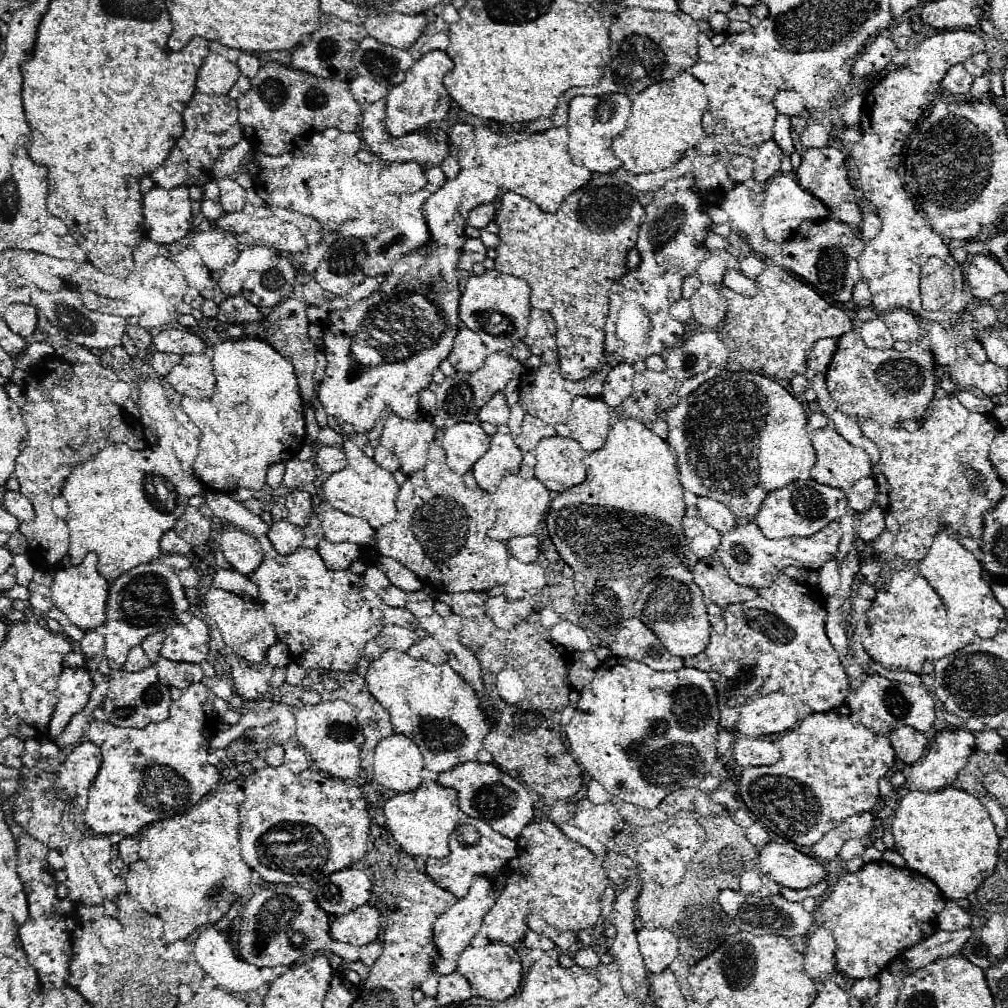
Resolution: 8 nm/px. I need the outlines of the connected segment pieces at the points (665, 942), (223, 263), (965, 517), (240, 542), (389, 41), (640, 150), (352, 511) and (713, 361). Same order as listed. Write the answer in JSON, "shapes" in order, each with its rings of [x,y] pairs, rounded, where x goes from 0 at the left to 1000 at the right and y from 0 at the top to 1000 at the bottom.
{"shapes":[[[[638,920],[632,924],[632,932],[636,938],[636,947],[640,951],[640,959],[646,965],[660,963],[674,945],[672,930],[662,922]]],[[[221,227],[192,228],[188,235],[191,247],[199,253],[207,269],[223,269],[235,257],[235,237]]],[[[947,390],[926,396],[922,414],[908,428],[878,424],[864,416],[854,418],[854,428],[874,447],[876,469],[884,481],[884,511],[894,523],[888,537],[890,551],[896,555],[918,553],[936,519],[951,531],[973,533],[975,511],[987,503],[997,485],[979,455],[979,445],[993,426],[995,422],[985,410],[959,406]]],[[[237,523],[225,525],[219,531],[219,547],[223,555],[239,568],[249,568],[261,555],[259,539]]],[[[418,13],[414,15],[376,15],[370,19],[364,19],[362,23],[364,35],[372,37],[374,41],[382,45],[390,45],[394,49],[406,47],[418,33],[422,25],[422,17]]],[[[682,70],[664,80],[654,80],[640,90],[632,92],[626,100],[626,124],[606,144],[608,154],[616,160],[616,166],[626,174],[646,172],[652,168],[666,166],[684,146],[688,146],[695,132],[695,114],[701,108],[697,96],[697,82],[688,78]]],[[[344,436],[340,439],[340,449],[344,453],[344,463],[326,471],[320,485],[322,485],[322,495],[326,497],[326,501],[330,505],[336,505],[344,511],[350,511],[350,513],[358,513],[362,517],[366,517],[366,521],[370,525],[382,521],[382,519],[388,519],[394,511],[394,505],[392,505],[392,495],[394,495],[394,479],[392,479],[392,471],[378,465],[368,453],[364,453],[360,449],[360,445],[350,438],[350,436]]],[[[697,326],[686,332],[678,342],[668,342],[660,354],[662,370],[680,378],[689,372],[699,370],[701,366],[721,360],[721,344],[709,326]]]]}

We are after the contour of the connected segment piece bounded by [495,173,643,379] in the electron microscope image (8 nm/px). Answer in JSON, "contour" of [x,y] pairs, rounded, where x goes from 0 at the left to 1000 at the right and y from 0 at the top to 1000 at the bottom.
{"contour":[[[598,172],[598,174],[588,174],[576,188],[568,189],[559,199],[559,203],[553,211],[541,211],[533,203],[529,203],[529,199],[525,199],[523,195],[513,193],[509,189],[503,189],[497,195],[496,202],[497,204],[491,215],[491,221],[495,223],[495,231],[493,231],[495,233],[495,243],[493,243],[493,255],[491,255],[493,263],[491,263],[491,267],[521,277],[525,281],[525,287],[527,287],[527,291],[525,291],[527,293],[527,297],[525,297],[527,303],[531,307],[539,307],[539,309],[545,309],[549,313],[549,318],[551,318],[551,324],[553,324],[553,348],[555,348],[557,372],[563,374],[563,376],[580,376],[580,374],[588,372],[598,362],[598,346],[596,344],[598,344],[598,326],[600,326],[600,320],[602,320],[602,314],[604,314],[604,283],[618,273],[618,269],[620,269],[620,249],[630,243],[632,233],[634,233],[634,221],[638,219],[638,205],[632,201],[630,189],[622,182],[618,182],[612,174]]]}

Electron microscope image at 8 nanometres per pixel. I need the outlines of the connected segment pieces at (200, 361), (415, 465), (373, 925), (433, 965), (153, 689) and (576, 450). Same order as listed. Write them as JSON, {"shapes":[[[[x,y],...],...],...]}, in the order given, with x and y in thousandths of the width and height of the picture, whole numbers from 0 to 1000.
{"shapes":[[[[203,350],[180,352],[180,358],[170,366],[166,378],[174,388],[191,396],[205,396],[211,390],[211,362]]],[[[388,412],[382,418],[382,430],[376,436],[376,439],[394,453],[400,471],[408,471],[424,459],[428,438],[430,422],[426,416],[404,418],[394,412]]],[[[362,896],[354,902],[346,904],[344,908],[338,908],[328,918],[328,930],[336,936],[348,936],[348,938],[364,938],[370,936],[378,926],[378,908],[376,904]]],[[[491,868],[491,872],[483,872],[483,870],[469,872],[463,890],[457,892],[457,894],[453,894],[447,902],[443,902],[434,912],[432,926],[430,926],[432,947],[428,949],[428,955],[426,955],[426,961],[424,961],[424,969],[416,975],[416,983],[420,983],[422,989],[433,989],[436,969],[439,969],[443,965],[449,965],[453,961],[453,947],[457,943],[461,943],[469,936],[469,932],[475,928],[475,924],[477,924],[477,910],[489,898],[491,886],[500,878],[498,875],[494,875],[495,872],[495,868]]],[[[146,662],[142,666],[114,666],[112,674],[108,676],[108,686],[104,691],[104,711],[110,719],[118,719],[118,721],[144,721],[150,715],[164,715],[168,711],[168,703],[170,703],[170,691],[168,691],[168,682],[160,680],[156,674],[156,664],[154,662]]],[[[559,434],[539,436],[529,447],[529,451],[531,451],[529,473],[541,477],[541,481],[545,481],[545,487],[559,489],[570,481],[576,481],[576,477],[580,477],[582,473],[578,463],[578,455],[582,453],[582,449],[568,436]]]]}

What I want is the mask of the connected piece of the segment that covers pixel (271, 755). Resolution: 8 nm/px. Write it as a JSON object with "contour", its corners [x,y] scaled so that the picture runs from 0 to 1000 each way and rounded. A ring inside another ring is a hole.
{"contour":[[[273,737],[271,741],[267,741],[265,745],[263,745],[263,755],[267,757],[267,759],[281,759],[283,757],[283,743],[281,743],[281,739],[277,739],[277,737]]]}

